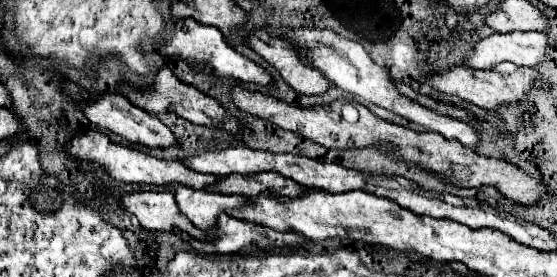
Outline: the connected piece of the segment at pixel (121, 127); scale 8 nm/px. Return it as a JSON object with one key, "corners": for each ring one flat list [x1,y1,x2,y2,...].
{"corners":[[104,94,100,100,88,102,84,106,84,114,92,124,114,132,114,134,126,138,128,142,136,142,136,144,142,144,142,146,148,146,148,148,170,148,170,146,174,146,178,142,168,126,164,126,158,118,150,116,148,112,136,108,122,94]]}

